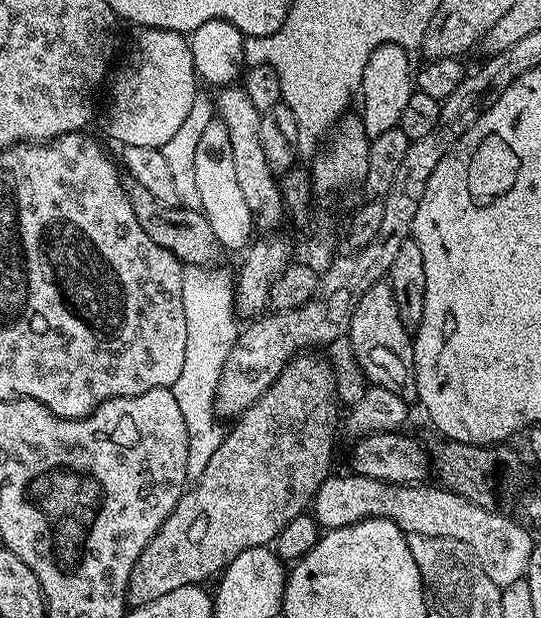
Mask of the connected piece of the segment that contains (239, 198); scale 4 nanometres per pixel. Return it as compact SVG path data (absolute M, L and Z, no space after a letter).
M213 121L206 125L198 147L194 150L194 178L202 201L200 211L210 221L210 229L214 229L214 237L221 248L228 251L243 252L253 242L254 224L250 205L246 205L246 197L238 185L238 173L234 169L234 157L230 145L230 133L226 133L223 121Z

